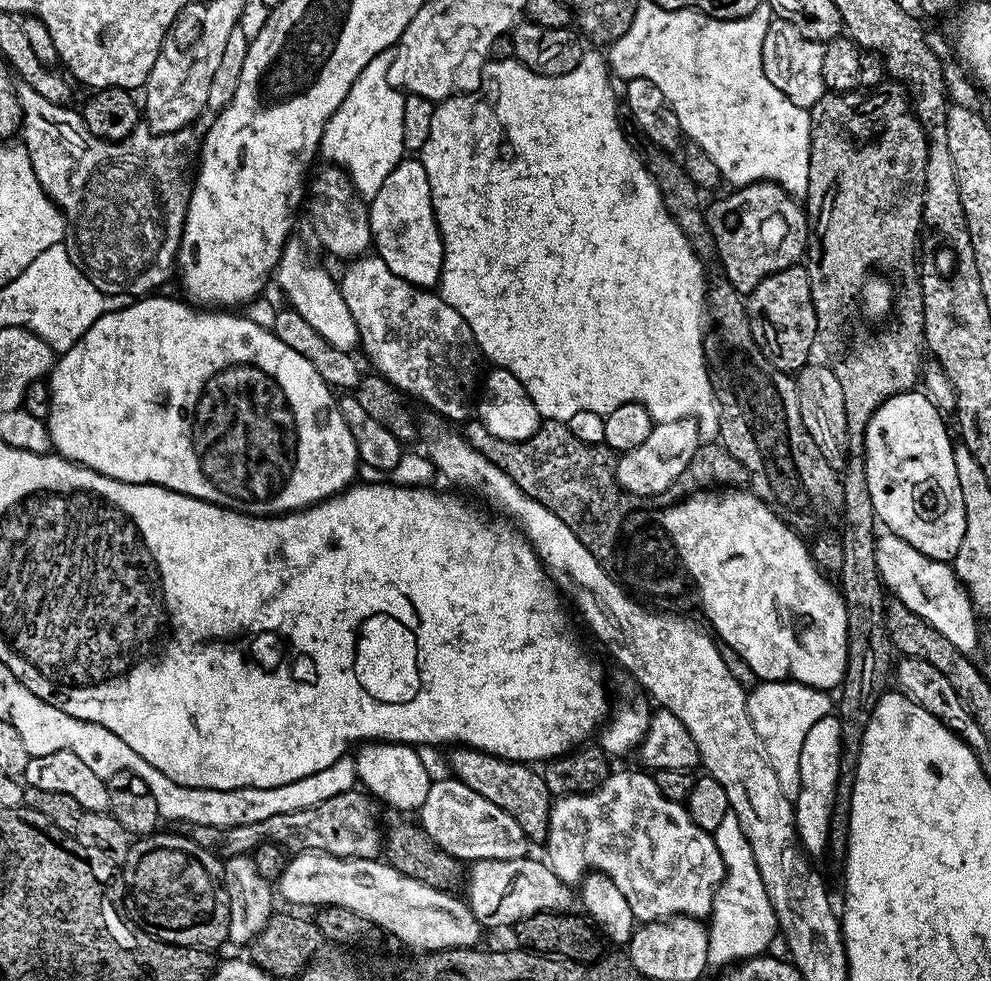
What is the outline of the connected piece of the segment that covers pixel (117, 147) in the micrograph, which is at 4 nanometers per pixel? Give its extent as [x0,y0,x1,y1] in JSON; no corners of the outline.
[16,82,202,298]

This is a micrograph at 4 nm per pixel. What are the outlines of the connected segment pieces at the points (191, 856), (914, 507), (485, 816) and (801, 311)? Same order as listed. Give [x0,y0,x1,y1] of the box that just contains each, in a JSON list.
[[122,830,230,950],[866,390,966,562],[418,779,529,862],[747,264,816,374]]

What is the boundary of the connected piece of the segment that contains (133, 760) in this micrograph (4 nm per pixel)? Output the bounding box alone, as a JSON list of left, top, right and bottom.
[78,726,354,828]

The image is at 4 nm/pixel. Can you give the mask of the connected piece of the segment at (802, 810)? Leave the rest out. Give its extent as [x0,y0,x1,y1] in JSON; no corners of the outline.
[794,714,842,857]

